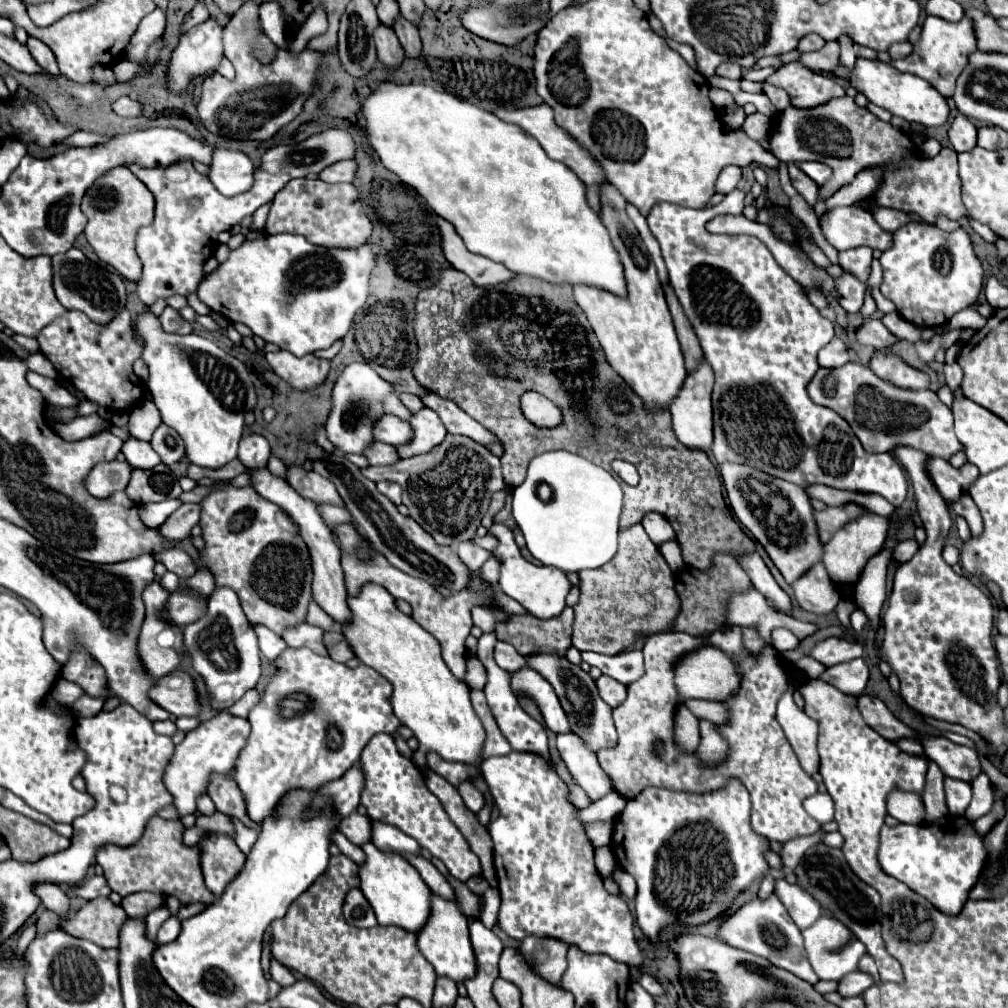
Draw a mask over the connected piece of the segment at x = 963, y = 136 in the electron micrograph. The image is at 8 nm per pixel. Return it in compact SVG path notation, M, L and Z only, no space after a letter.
M958 112L948 130L948 138L956 152L968 152L976 146L976 126L970 122L968 116Z

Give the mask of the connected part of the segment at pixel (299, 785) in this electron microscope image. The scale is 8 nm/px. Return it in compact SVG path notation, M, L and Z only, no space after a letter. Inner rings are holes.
M286 648L272 666L274 674L258 706L254 706L248 716L252 726L250 738L234 766L234 780L244 796L246 814L258 828L264 820L276 818L276 808L284 794L292 790L314 792L340 778L358 762L360 752L376 734L390 734L399 751L412 758L412 750L398 732L402 722L392 714L388 702L392 684L376 670L364 664L348 668L304 648ZM294 694L308 698L306 710L294 718L284 718L280 702Z

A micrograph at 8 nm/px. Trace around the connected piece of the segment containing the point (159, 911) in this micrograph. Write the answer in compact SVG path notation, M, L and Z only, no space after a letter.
M162 904L160 908L156 908L156 910L152 910L148 916L146 916L146 926L148 926L148 938L150 940L154 940L154 936L156 936L156 930L164 924L164 920L168 920L172 916L172 912L168 910L168 906L166 904Z

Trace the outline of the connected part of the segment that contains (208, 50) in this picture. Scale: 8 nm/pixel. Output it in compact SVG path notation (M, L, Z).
M208 18L204 24L188 30L178 48L172 52L168 86L172 92L182 92L188 88L194 76L216 70L224 58L222 48L222 28L216 20Z

